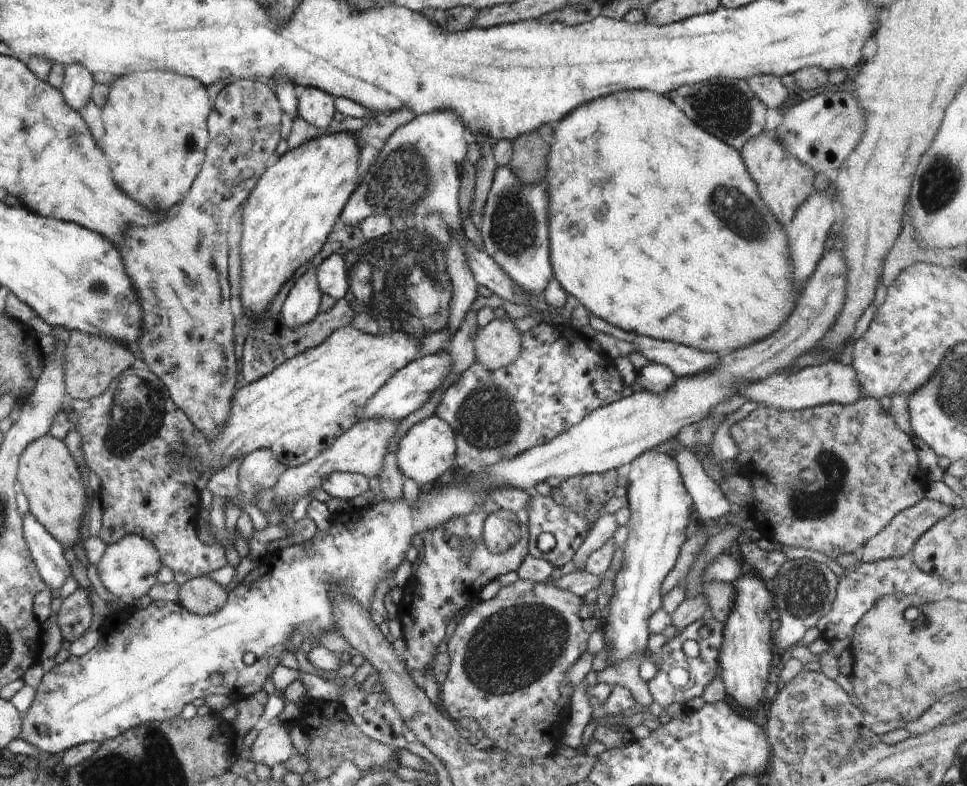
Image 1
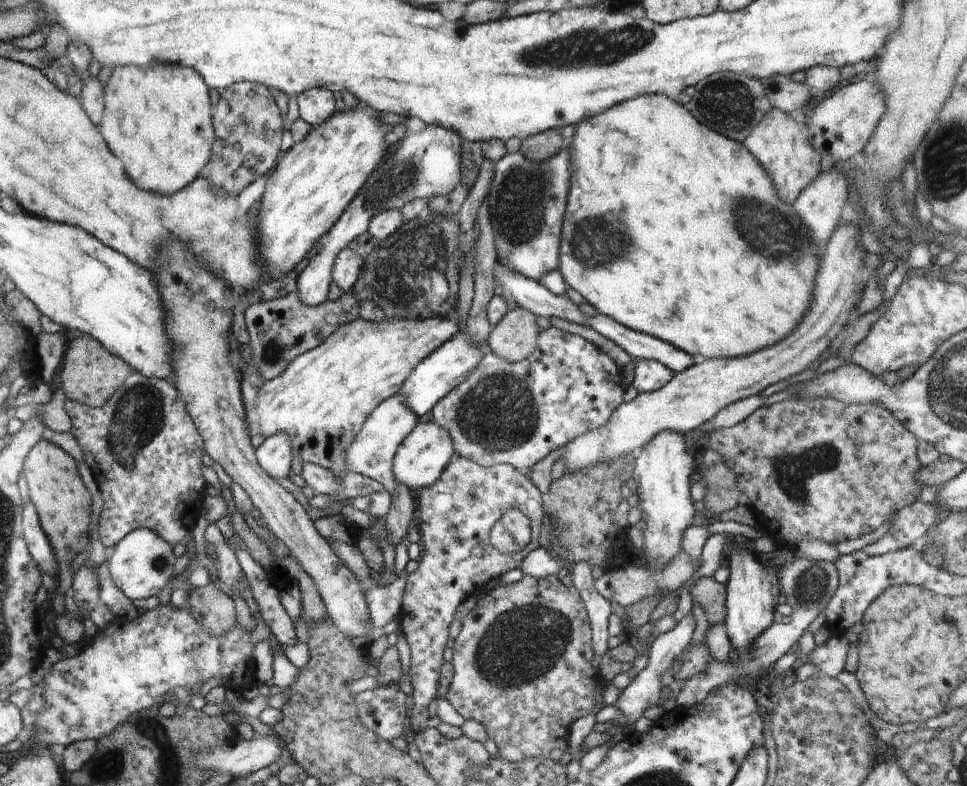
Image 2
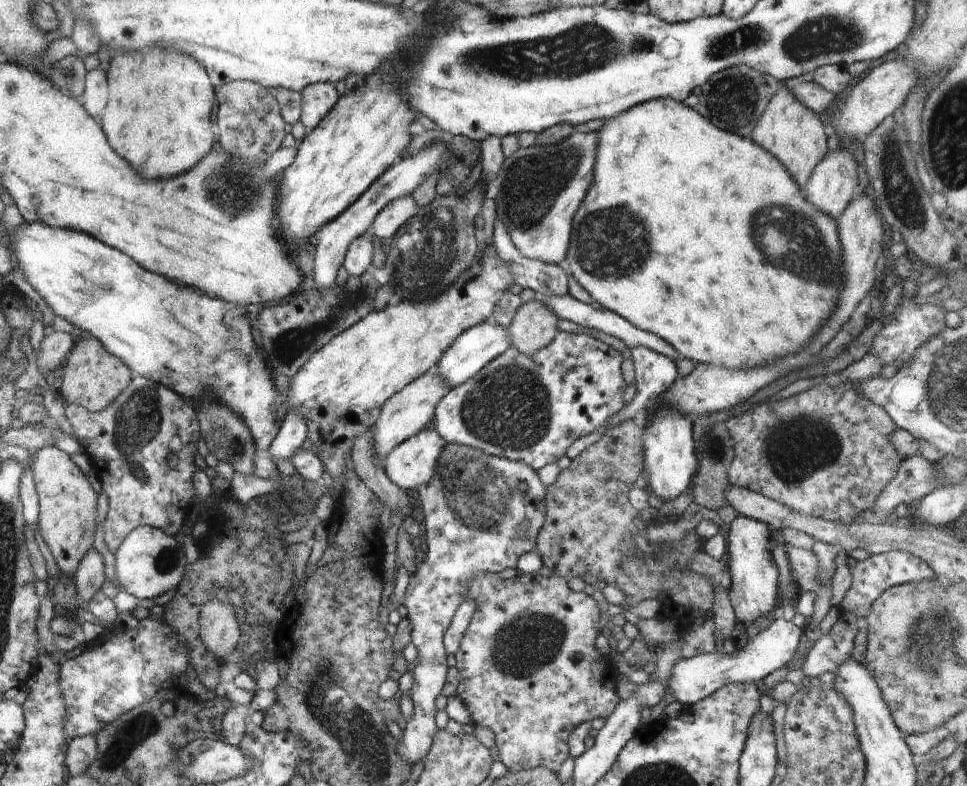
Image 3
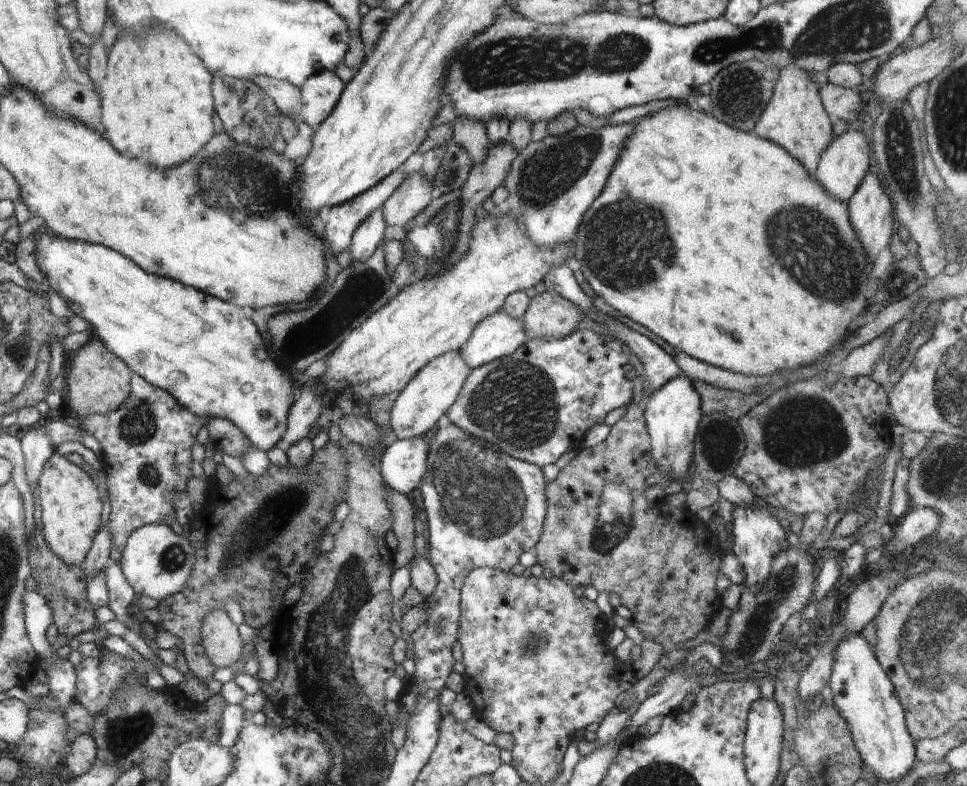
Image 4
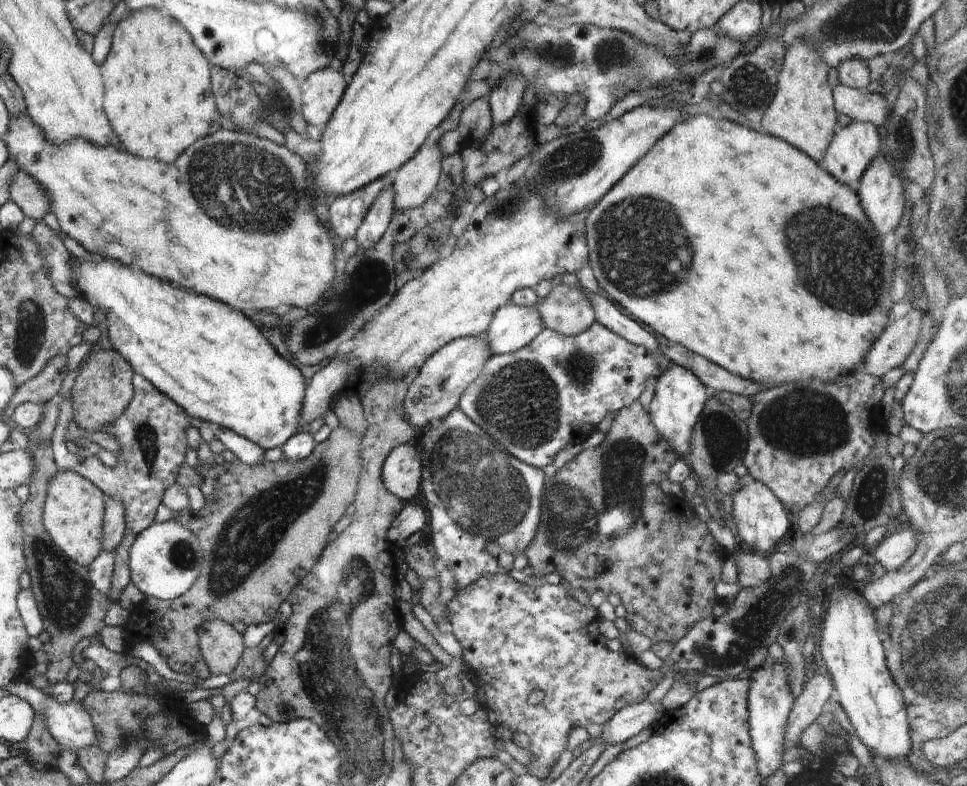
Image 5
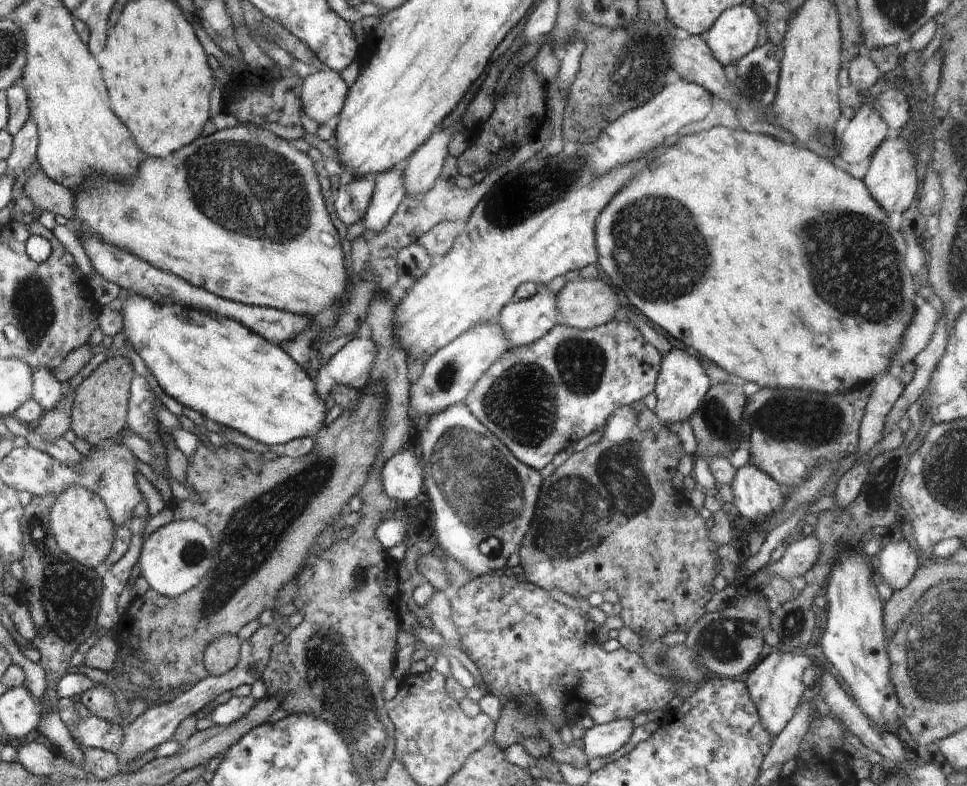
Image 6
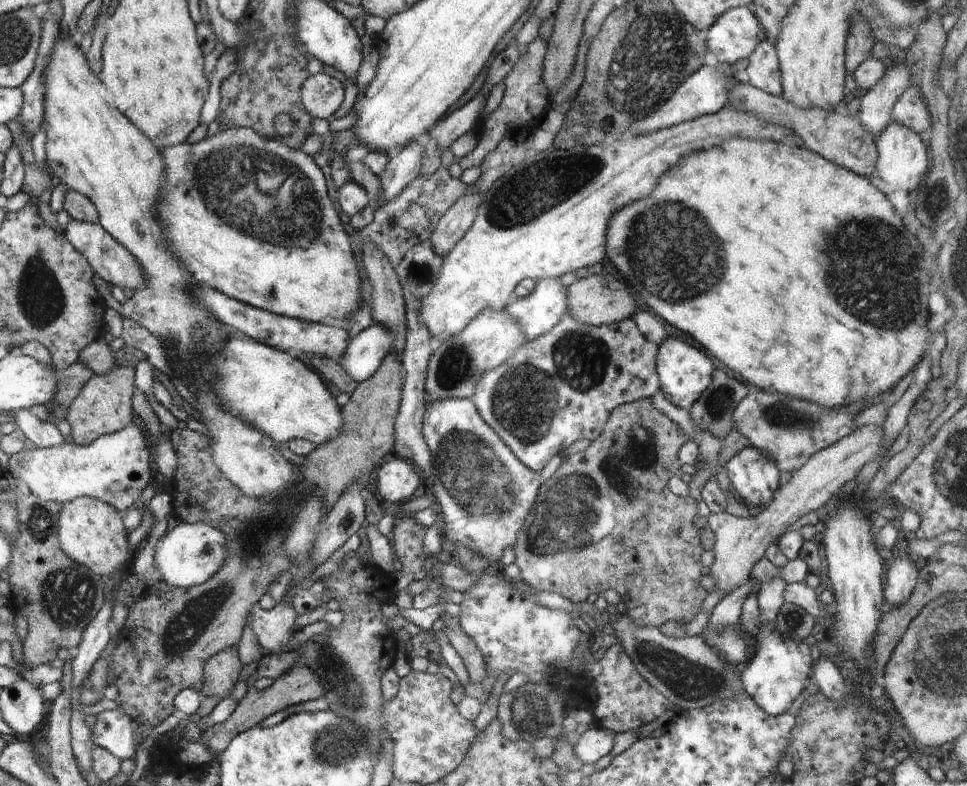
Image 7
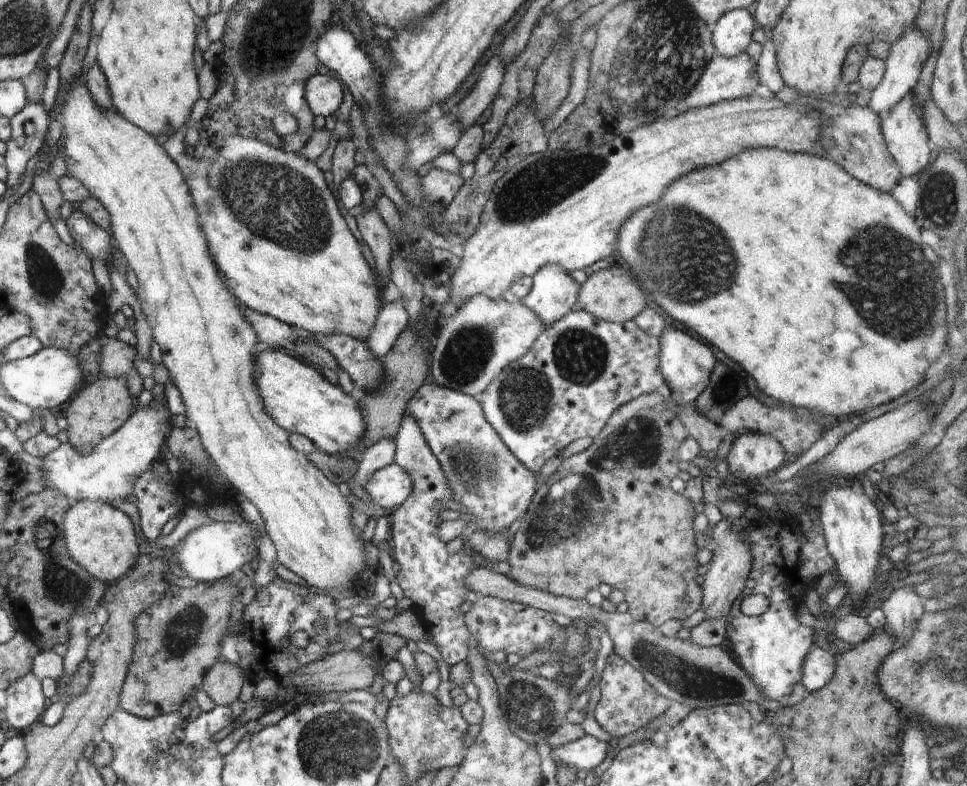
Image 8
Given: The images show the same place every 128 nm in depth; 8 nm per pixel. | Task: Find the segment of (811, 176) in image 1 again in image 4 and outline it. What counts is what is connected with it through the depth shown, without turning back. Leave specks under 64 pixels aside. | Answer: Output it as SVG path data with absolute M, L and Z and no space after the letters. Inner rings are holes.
M794 63L781 70L771 100L755 125L753 134L784 148L804 170L813 176L816 173L822 152L833 142L834 135L828 114L820 102L818 84L810 73Z

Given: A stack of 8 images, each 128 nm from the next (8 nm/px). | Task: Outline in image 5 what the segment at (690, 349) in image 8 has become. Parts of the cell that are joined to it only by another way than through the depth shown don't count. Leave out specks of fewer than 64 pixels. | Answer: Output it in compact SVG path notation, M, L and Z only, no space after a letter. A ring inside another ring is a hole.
M670 363L656 378L655 393L648 411L652 424L673 451L686 457L689 440L707 401L707 390L702 381L684 365Z

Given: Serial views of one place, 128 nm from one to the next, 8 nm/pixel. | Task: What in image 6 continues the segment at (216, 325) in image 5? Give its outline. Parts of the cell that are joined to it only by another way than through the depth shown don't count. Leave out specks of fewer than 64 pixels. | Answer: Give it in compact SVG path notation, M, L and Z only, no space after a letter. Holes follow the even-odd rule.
M132 293L118 311L122 311L122 327L134 354L142 357L164 392L183 406L268 446L286 444L297 438L312 439L325 428L327 412L324 399L315 389L314 379L281 347L274 346L243 324L211 312L176 303L157 303Z

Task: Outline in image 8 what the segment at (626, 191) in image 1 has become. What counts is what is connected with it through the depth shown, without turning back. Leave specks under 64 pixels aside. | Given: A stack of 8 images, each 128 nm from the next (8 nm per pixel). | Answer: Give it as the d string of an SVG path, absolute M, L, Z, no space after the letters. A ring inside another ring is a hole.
M763 147L763 148L748 148L748 150L742 150L738 154L738 158L730 158L718 166L706 166L706 168L700 168L696 172L690 172L688 176L682 176L679 180L676 180L660 200L656 200L655 204L648 204L644 208L638 208L636 212L632 212L632 216L628 216L627 220L624 220L620 231L618 232L618 240L616 240L615 250L617 250L628 264L629 271L637 280L641 286L642 292L646 293L658 306L660 306L664 312L668 314L674 320L682 322L688 330L692 330L694 334L698 334L702 340L706 340L708 344L712 344L714 348L718 348L720 352L723 352L728 358L732 358L734 362L738 362L748 375L757 382L758 387L767 396L771 396L780 402L787 403L791 407L798 407L800 410L807 410L810 413L825 414L829 413L830 416L845 416L847 419L853 415L863 414L867 410L871 410L882 404L900 398L903 394L906 394L908 390L912 390L914 386L918 386L925 380L926 370L929 366L934 364L938 357L942 354L944 348L946 348L946 340L948 335L948 326L946 320L946 306L944 306L944 294L942 294L942 284L938 282L938 256L934 254L934 250L928 245L924 244L920 240L921 229L916 226L915 218L912 218L910 214L907 214L904 208L890 195L890 193L881 192L864 182L860 182L856 178L853 178L848 172L844 171L844 168L838 166L826 156L818 155L815 152L802 153L802 152L787 152L780 148ZM666 302L672 302L672 304L692 304L692 302L700 302L696 306L672 306L672 304L666 304Z

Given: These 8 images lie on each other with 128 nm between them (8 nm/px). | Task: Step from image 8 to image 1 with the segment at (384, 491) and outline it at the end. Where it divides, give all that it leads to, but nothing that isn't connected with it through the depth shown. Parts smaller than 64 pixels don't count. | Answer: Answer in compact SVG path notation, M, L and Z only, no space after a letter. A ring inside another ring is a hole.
M435 416L420 420L412 426L399 443L396 452L396 464L404 478L410 478L419 485L443 482L455 470L456 442L455 434L448 424Z

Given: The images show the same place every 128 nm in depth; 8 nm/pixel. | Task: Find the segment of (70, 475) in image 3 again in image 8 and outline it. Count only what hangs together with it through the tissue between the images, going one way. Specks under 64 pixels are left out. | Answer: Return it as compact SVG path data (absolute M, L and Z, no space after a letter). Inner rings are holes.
M90 499L72 503L64 516L64 538L68 556L91 576L105 584L124 577L138 558L138 542L130 518L111 505Z

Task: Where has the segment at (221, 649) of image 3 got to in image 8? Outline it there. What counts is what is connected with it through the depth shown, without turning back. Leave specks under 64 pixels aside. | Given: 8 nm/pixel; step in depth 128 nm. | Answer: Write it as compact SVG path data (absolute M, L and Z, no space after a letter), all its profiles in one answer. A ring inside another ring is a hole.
M218 660L204 676L201 688L216 705L236 707L245 679L245 673L236 664Z

